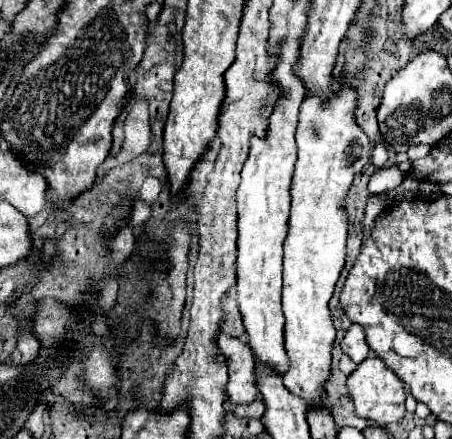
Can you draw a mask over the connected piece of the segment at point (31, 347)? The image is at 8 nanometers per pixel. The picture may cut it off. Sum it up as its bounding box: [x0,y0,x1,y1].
[17,331,39,364]

